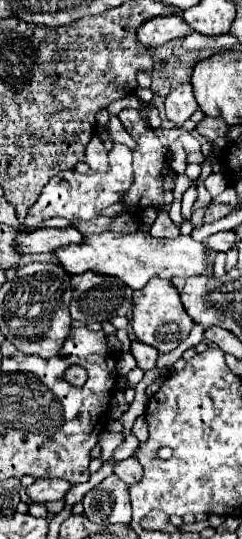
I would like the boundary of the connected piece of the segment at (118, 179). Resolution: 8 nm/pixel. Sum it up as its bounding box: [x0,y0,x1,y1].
[25,145,133,226]

